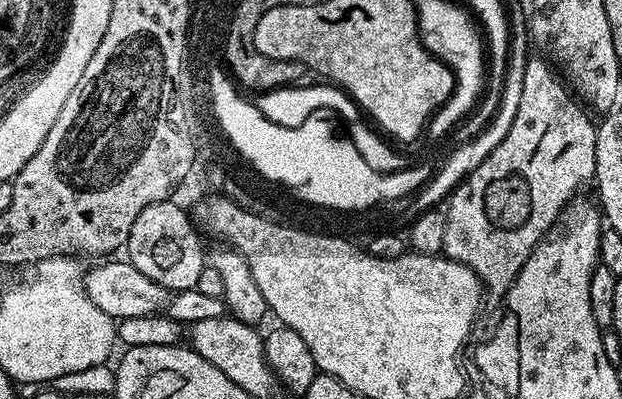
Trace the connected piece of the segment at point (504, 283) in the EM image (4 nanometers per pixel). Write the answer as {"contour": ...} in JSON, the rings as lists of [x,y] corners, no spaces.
{"contour":[[[531,57],[525,65],[521,101],[509,131],[492,152],[455,187],[445,207],[447,224],[442,254],[473,269],[490,298],[492,295],[499,301],[506,300],[507,291],[521,273],[525,261],[529,261],[531,250],[554,227],[567,204],[580,194],[579,186],[582,183],[590,184],[595,178],[596,124],[591,124],[592,116],[580,106],[576,96],[553,70],[552,64],[543,59]]]}

